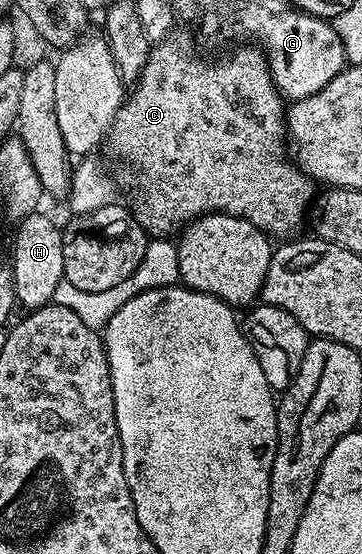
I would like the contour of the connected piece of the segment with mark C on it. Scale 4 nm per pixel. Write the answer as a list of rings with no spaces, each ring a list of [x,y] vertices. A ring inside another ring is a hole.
[[[170,33],[150,50],[147,57],[147,65],[143,65],[143,73],[138,77],[135,86],[128,92],[127,98],[118,108],[113,118],[113,124],[109,126],[107,147],[113,150],[117,159],[125,162],[125,167],[130,171],[129,175],[129,203],[132,218],[137,224],[153,237],[169,237],[180,232],[182,228],[200,219],[202,215],[220,213],[234,215],[240,219],[251,221],[260,230],[270,237],[293,237],[298,234],[301,222],[306,222],[307,212],[315,199],[314,180],[305,174],[296,162],[291,161],[287,154],[287,103],[277,86],[273,84],[273,78],[269,72],[269,60],[265,58],[264,51],[253,45],[241,45],[238,51],[230,53],[226,59],[217,59],[214,63],[208,63],[200,59],[193,52],[189,39],[185,35]]]

